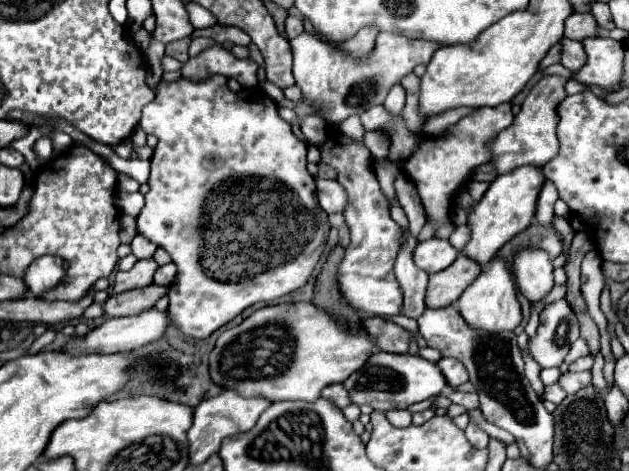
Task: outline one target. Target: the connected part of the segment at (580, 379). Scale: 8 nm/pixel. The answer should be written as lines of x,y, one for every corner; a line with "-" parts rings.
584,370
584,372
566,372
560,376
560,386
568,392
574,394
578,390
582,390
586,384
592,384
592,370

